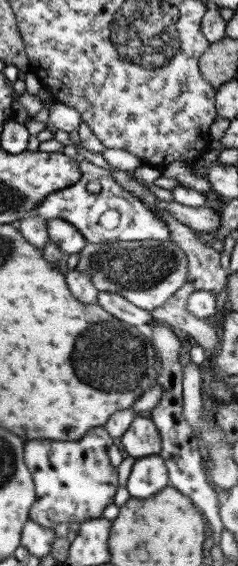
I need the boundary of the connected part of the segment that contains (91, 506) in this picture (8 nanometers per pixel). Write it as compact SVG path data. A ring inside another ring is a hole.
M97 426L95 429L89 429L83 437L80 437L75 441L55 441L47 439L27 440L27 443L24 445L24 460L26 461L27 469L31 470L31 477L33 477L33 483L35 485L35 502L33 502L31 512L29 512L30 520L39 523L43 528L50 528L53 530L58 523L69 523L69 521L75 521L81 524L91 518L103 517L103 511L105 511L105 508L114 503L114 498L119 485L118 468L111 465L109 455L107 454L111 445L113 445L113 438L107 433L104 426Z

